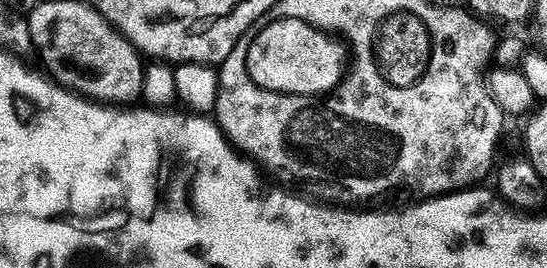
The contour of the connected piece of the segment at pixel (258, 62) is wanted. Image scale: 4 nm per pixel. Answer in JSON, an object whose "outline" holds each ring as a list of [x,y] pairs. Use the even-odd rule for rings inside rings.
{"outline":[[[280,18],[268,23],[264,28],[254,32],[248,55],[243,58],[246,72],[252,81],[267,92],[286,93],[291,96],[324,96],[331,93],[342,78],[346,62],[346,48],[339,37],[321,30],[317,25],[308,23],[307,19]]]}

